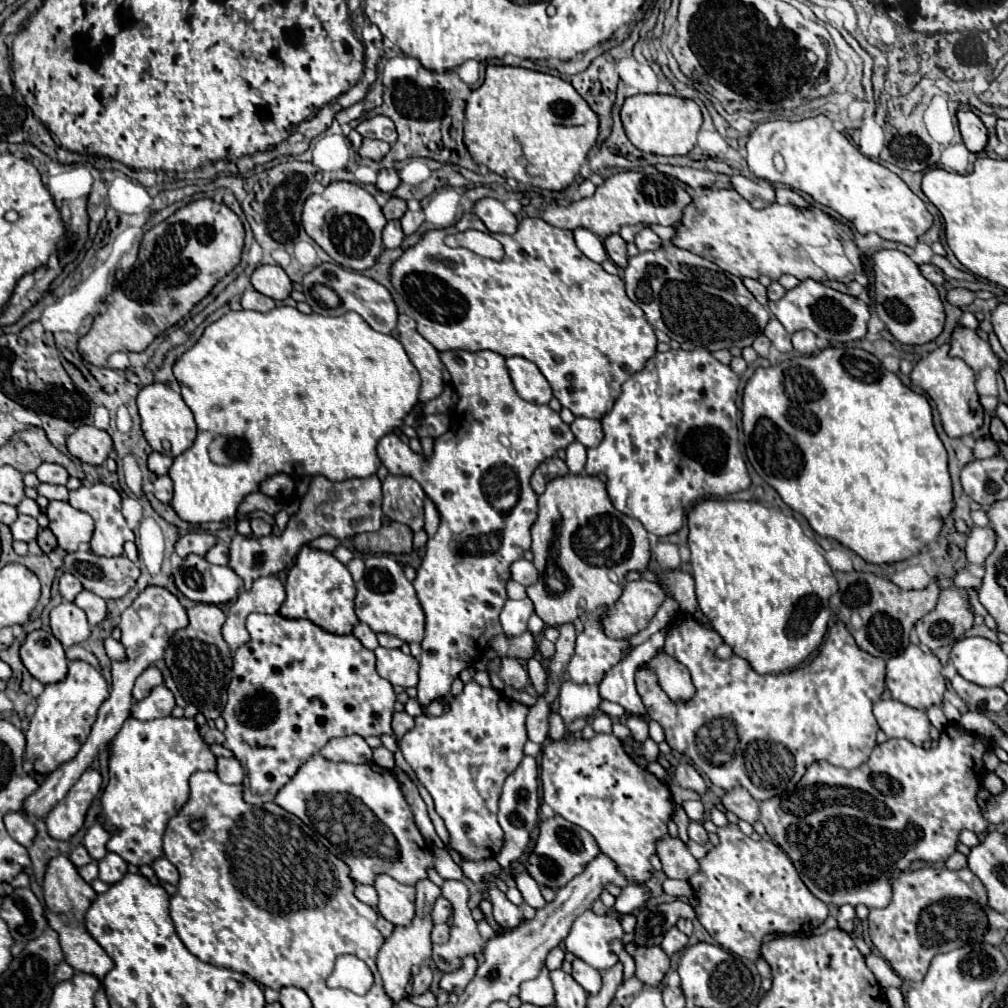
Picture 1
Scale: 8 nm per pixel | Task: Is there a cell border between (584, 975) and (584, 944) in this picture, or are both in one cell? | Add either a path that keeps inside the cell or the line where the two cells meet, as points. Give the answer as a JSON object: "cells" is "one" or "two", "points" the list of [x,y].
{"cells":"two","points":[[576,958],[584,960],[586,964],[590,964],[592,968],[596,968],[596,970],[599,970],[601,973]]}

